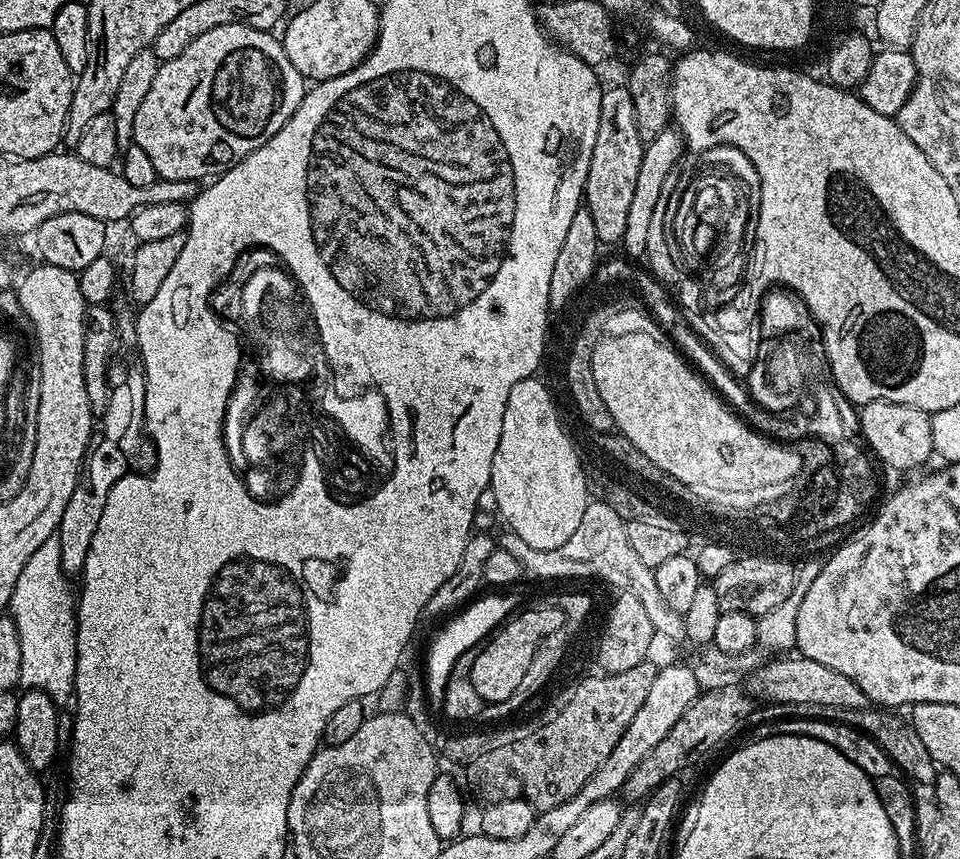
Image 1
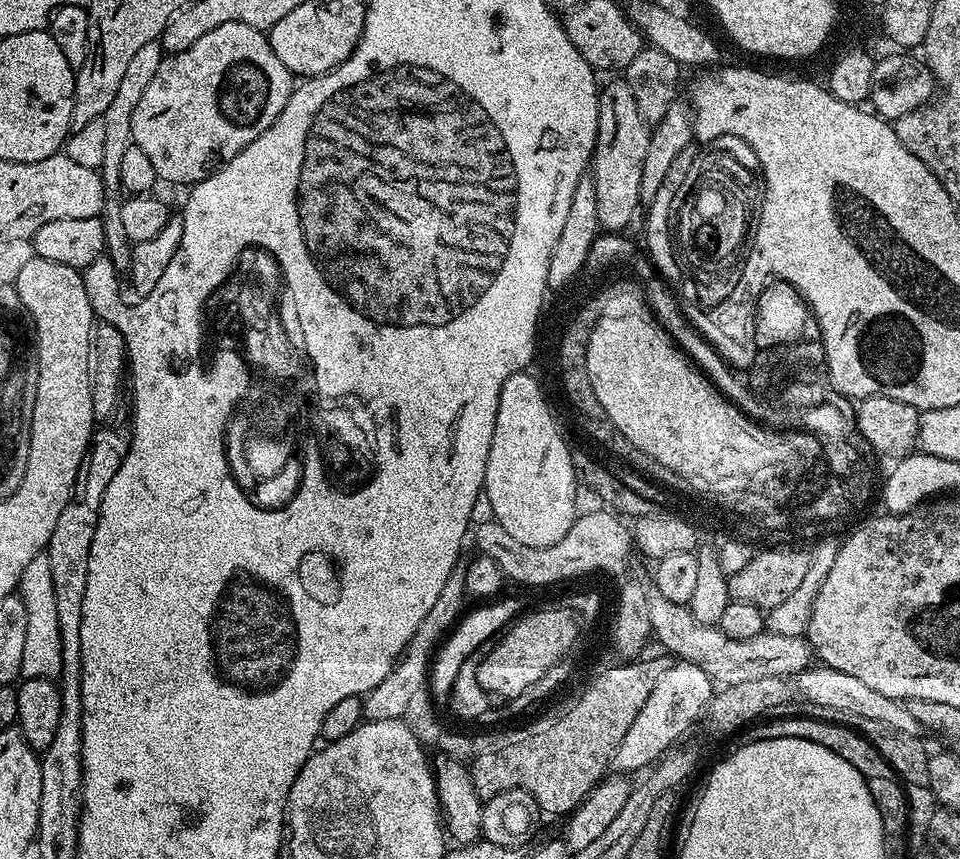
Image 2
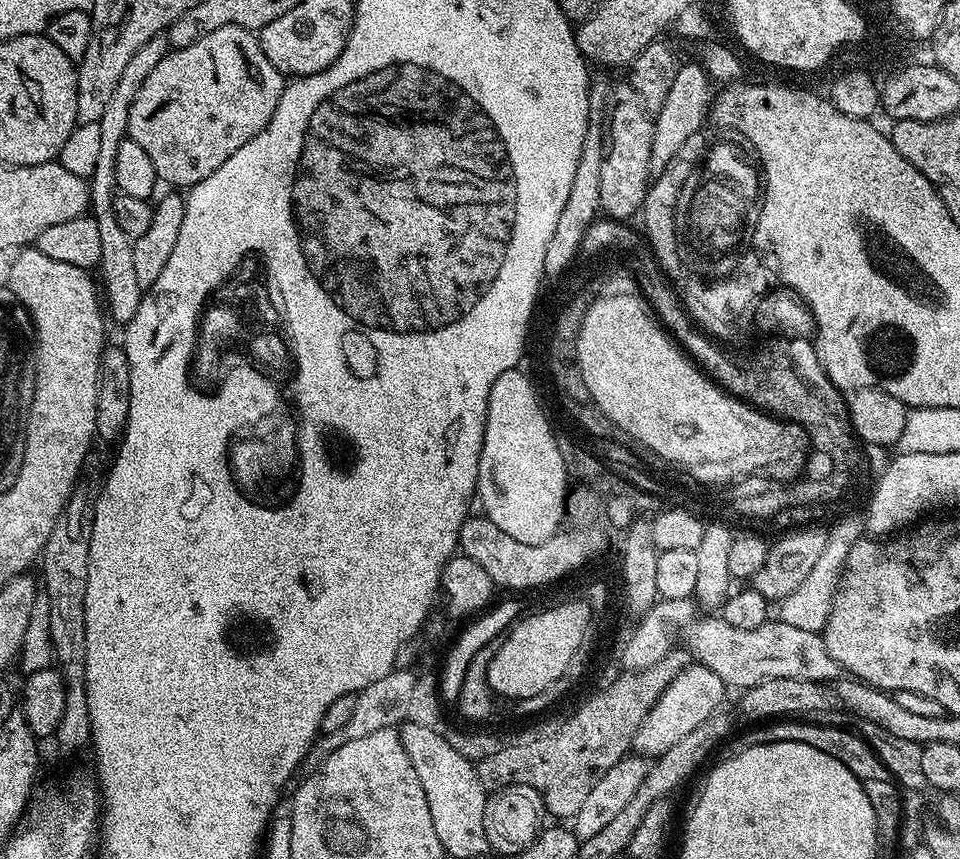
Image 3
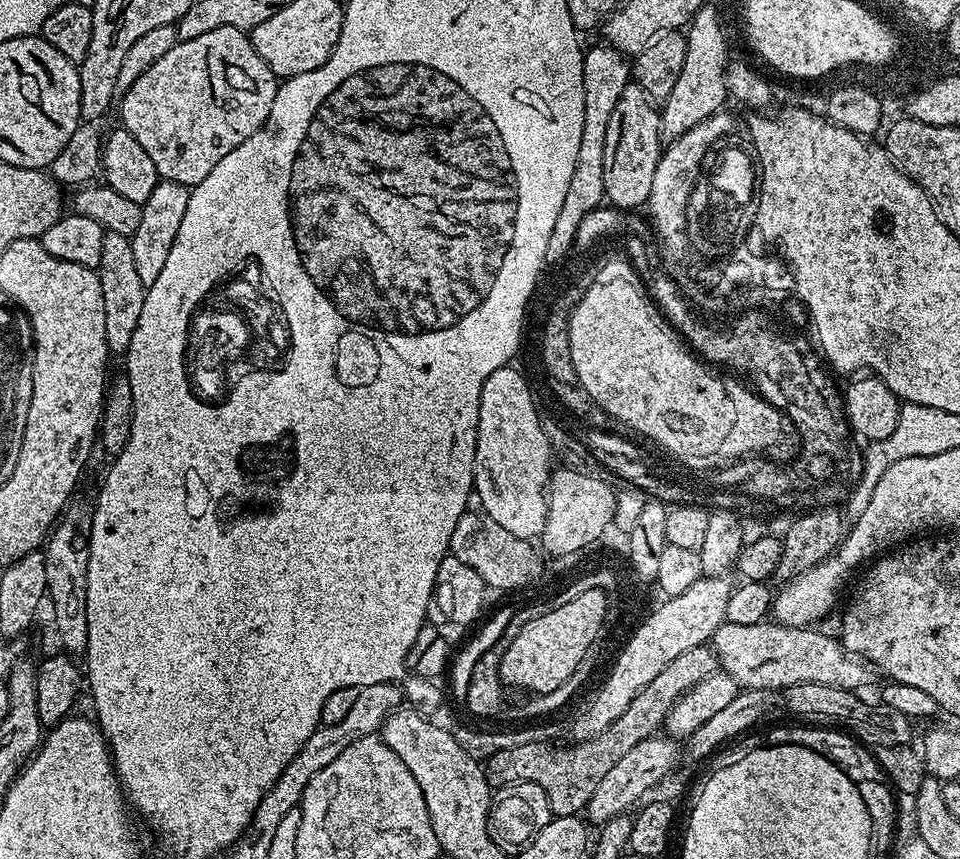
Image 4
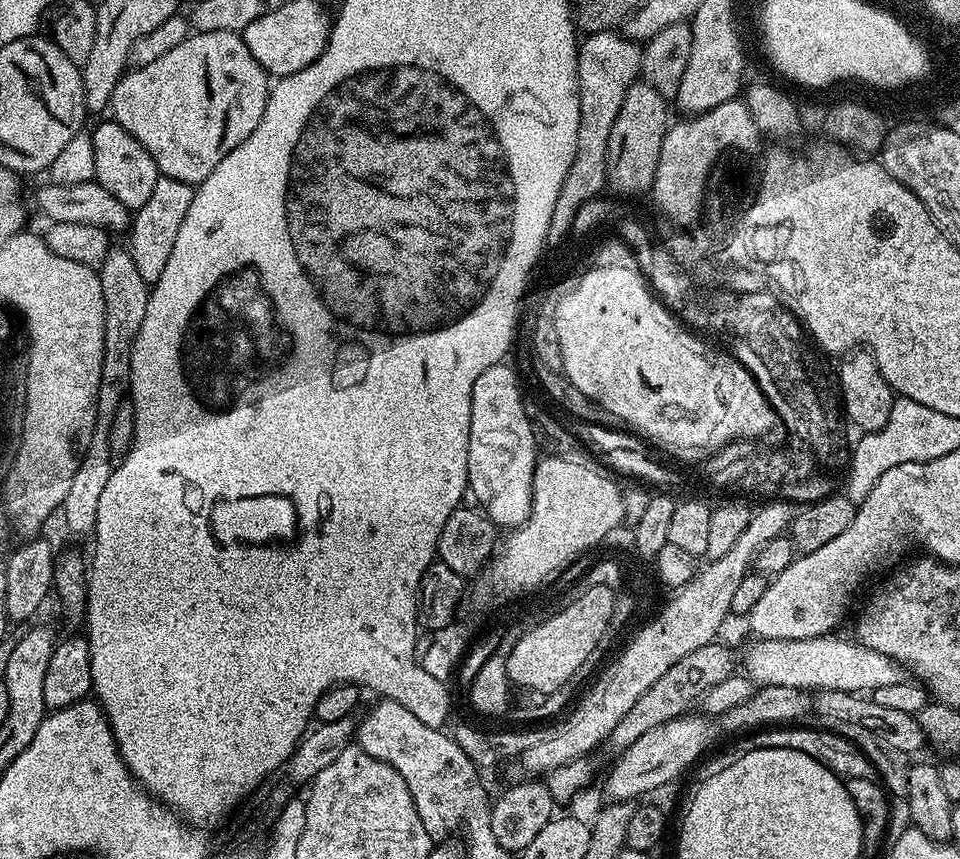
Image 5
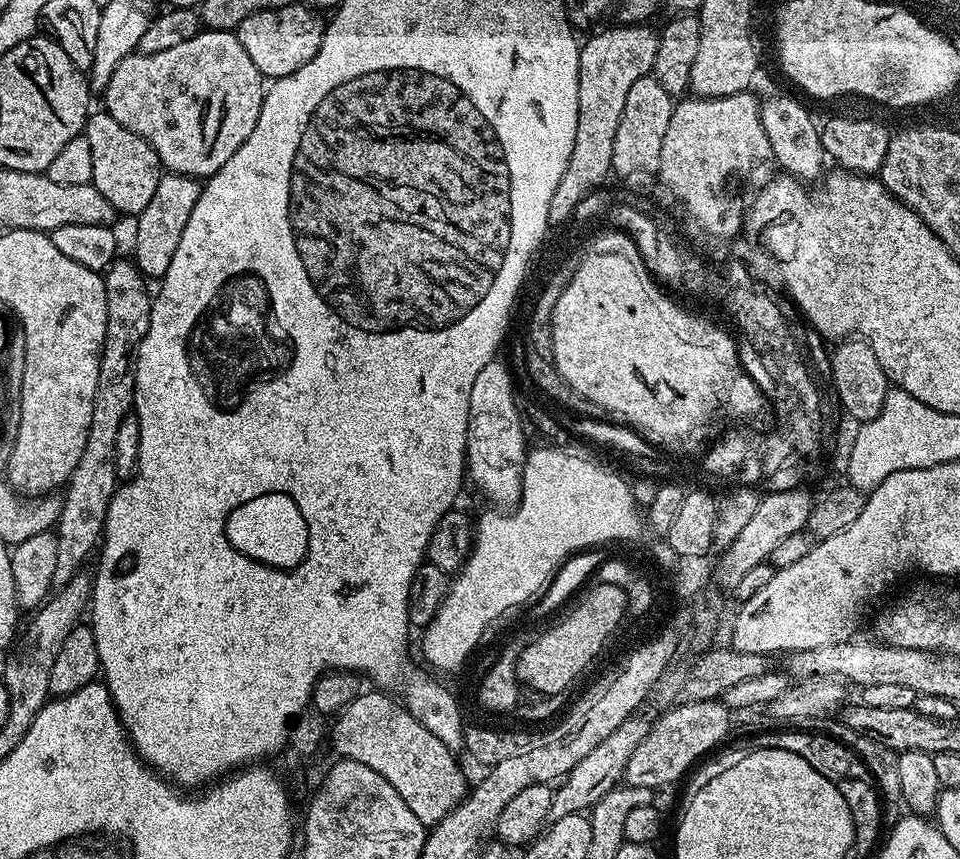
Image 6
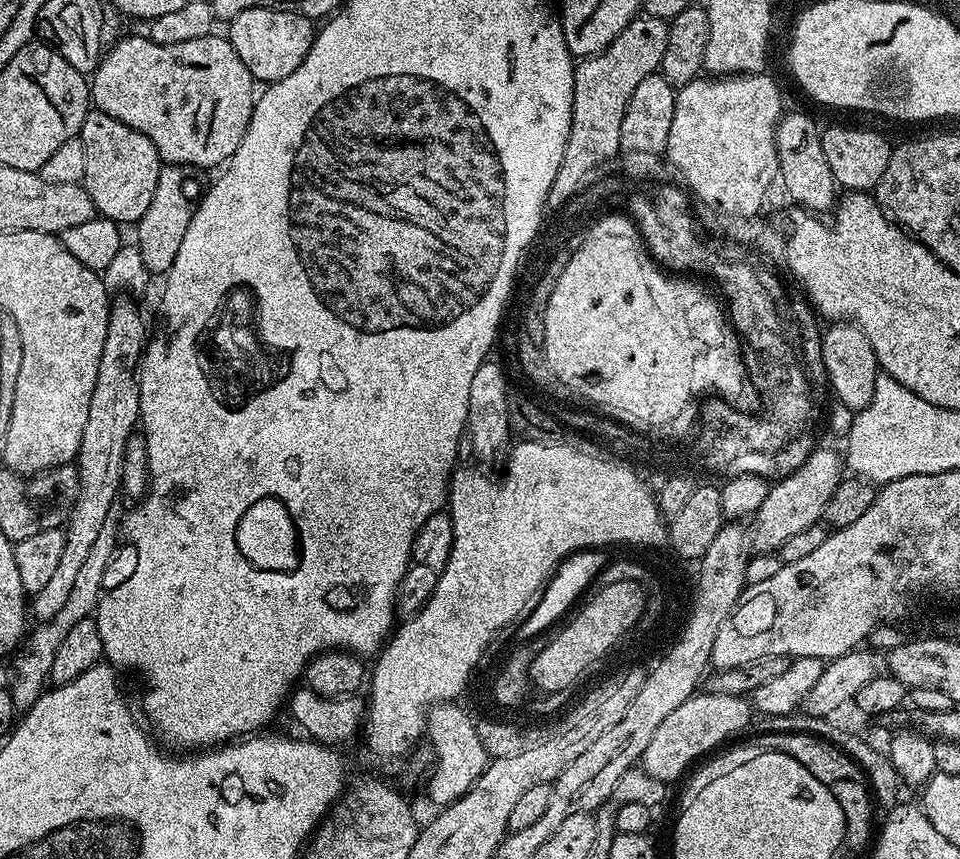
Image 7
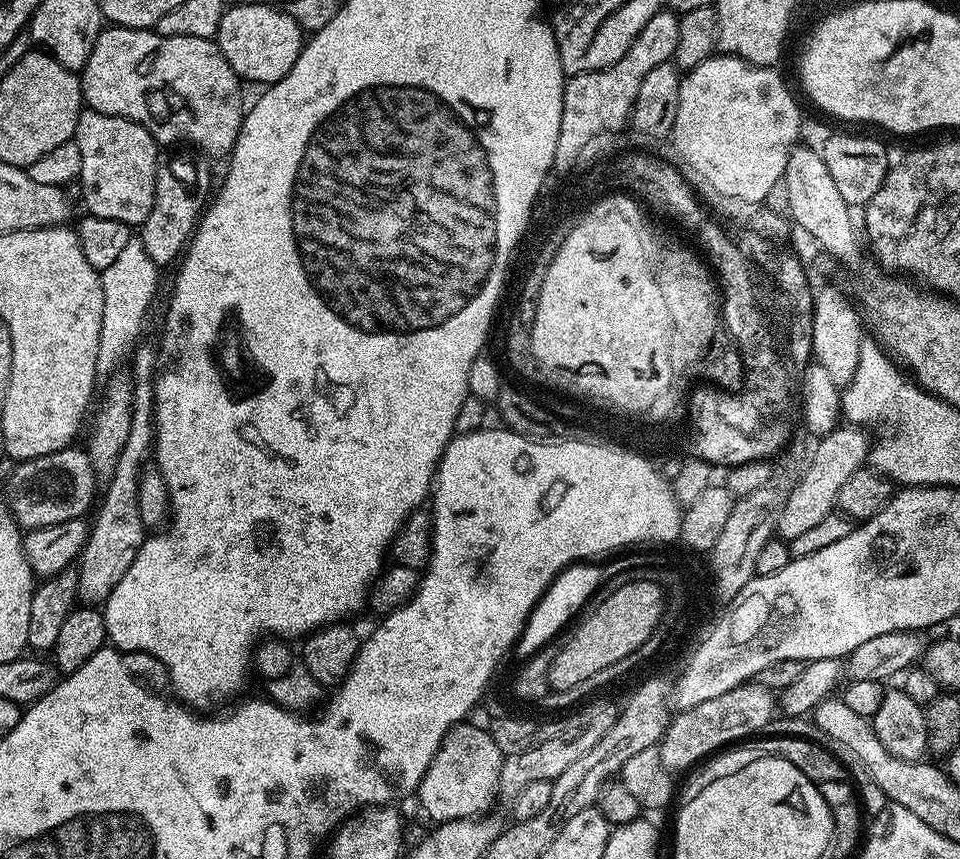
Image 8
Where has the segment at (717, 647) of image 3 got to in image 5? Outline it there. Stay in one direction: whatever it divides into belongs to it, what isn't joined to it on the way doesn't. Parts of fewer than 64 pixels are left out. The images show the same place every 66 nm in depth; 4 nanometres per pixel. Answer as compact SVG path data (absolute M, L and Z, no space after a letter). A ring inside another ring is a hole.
M829 634L818 638L798 638L797 640L762 640L751 641L753 644L742 652L742 672L756 686L794 686L805 690L842 690L857 694L870 694L881 686L895 686L896 683L909 679L909 669L899 664L886 654L878 654L878 650L870 650L855 639L843 640L840 634Z

